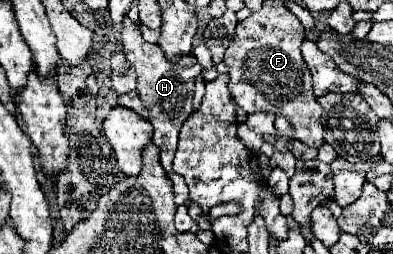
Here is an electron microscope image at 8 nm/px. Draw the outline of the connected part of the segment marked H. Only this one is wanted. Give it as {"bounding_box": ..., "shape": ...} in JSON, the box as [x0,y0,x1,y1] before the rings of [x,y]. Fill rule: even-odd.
{"bounding_box":[121,16,201,204],"shape":[[[125,16],[123,30],[121,30],[121,46],[123,54],[129,60],[131,68],[137,72],[137,94],[143,100],[145,108],[149,110],[149,122],[153,124],[153,144],[161,150],[161,164],[167,172],[167,176],[173,182],[175,190],[175,204],[187,204],[189,200],[189,188],[185,184],[185,178],[181,174],[175,174],[171,168],[175,150],[177,150],[177,138],[181,124],[191,116],[193,112],[193,84],[195,78],[201,72],[201,66],[193,54],[181,56],[177,62],[171,62],[159,44],[149,44],[143,40],[139,24],[129,20]]]}

